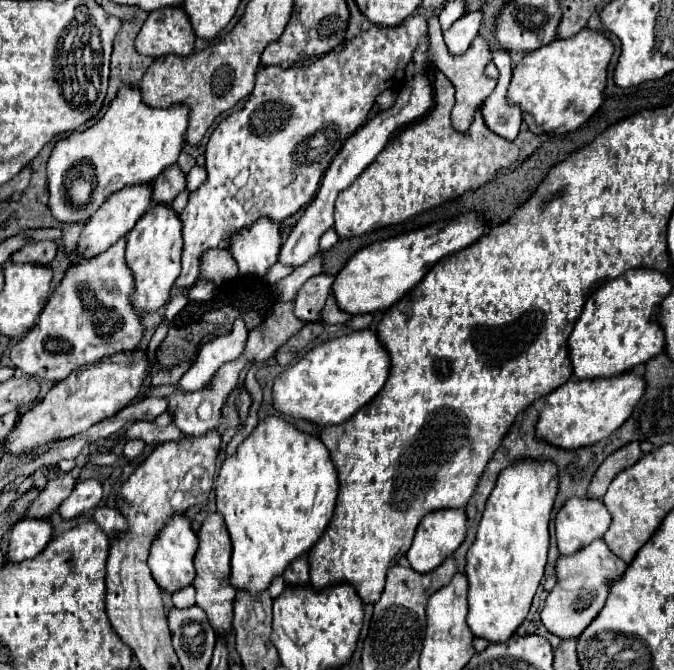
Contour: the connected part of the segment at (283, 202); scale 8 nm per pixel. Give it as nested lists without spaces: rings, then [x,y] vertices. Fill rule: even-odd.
[[[417,14],[395,28],[373,26],[371,30],[347,42],[341,52],[329,52],[329,56],[323,56],[307,68],[263,66],[257,70],[255,88],[249,94],[245,106],[221,120],[221,124],[213,130],[205,150],[205,168],[209,178],[203,186],[191,192],[189,204],[179,214],[183,222],[183,270],[175,282],[177,288],[185,290],[193,286],[199,276],[199,256],[207,248],[227,248],[231,234],[253,224],[257,218],[267,216],[273,220],[285,220],[313,200],[321,178],[333,156],[341,150],[341,144],[361,124],[365,124],[375,98],[383,90],[395,86],[397,80],[403,80],[403,70],[409,64],[409,56],[413,56],[419,40],[425,36],[427,18]]]

